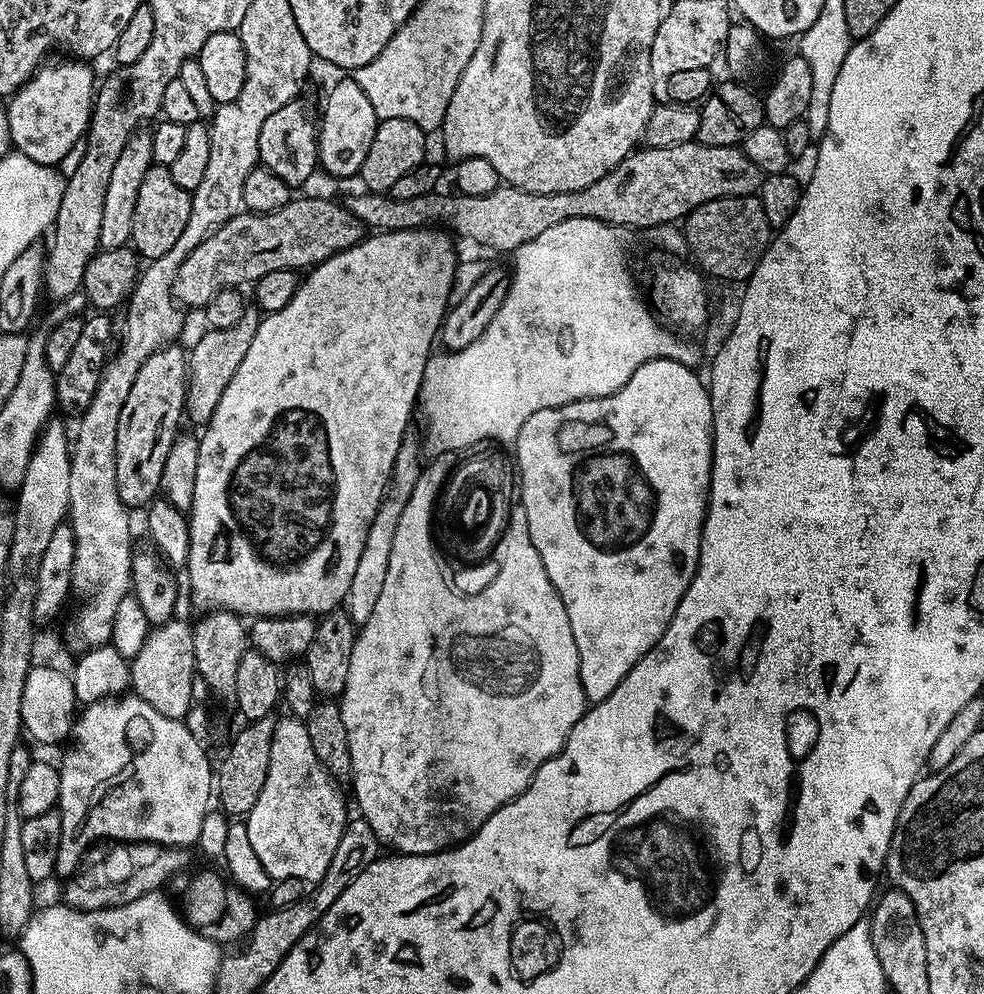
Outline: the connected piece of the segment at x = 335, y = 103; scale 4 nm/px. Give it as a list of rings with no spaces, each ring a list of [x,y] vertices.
[[[354,78],[338,81],[329,90],[320,116],[318,112],[316,154],[319,167],[325,168],[332,176],[355,177],[370,150],[370,142],[374,142],[374,134],[380,121],[370,98],[366,98],[366,90],[362,90],[362,86],[358,86]]]

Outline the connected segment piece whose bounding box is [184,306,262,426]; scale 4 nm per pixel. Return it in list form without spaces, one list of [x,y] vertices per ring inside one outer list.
[[[245,307],[242,318],[234,322],[234,326],[226,326],[226,330],[208,328],[196,340],[192,352],[187,353],[188,383],[184,389],[184,416],[192,424],[203,426],[214,414],[218,401],[222,398],[226,386],[230,386],[230,378],[234,378],[238,366],[242,366],[242,358],[246,358],[246,350],[250,350],[250,342],[254,342],[254,334],[258,330],[262,316],[255,307]]]

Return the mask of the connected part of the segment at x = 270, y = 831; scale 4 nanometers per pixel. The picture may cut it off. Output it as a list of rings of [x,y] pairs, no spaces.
[[[277,719],[276,729],[270,742],[270,766],[266,774],[266,786],[262,786],[262,794],[258,794],[258,802],[249,810],[246,817],[246,831],[254,853],[265,867],[273,881],[308,880],[315,882],[323,878],[330,866],[330,858],[334,858],[334,850],[338,850],[338,841],[342,838],[342,830],[350,819],[348,808],[344,805],[344,796],[339,792],[337,781],[318,762],[314,750],[310,746],[308,725],[303,719]]]

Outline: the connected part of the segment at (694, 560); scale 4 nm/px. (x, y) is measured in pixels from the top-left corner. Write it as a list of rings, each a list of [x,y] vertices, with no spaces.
[[[651,360],[638,366],[630,382],[614,394],[570,402],[557,408],[538,410],[538,414],[530,414],[514,441],[518,500],[526,510],[526,522],[530,522],[530,538],[534,542],[534,550],[538,550],[542,566],[546,566],[546,574],[566,606],[570,630],[574,630],[574,642],[578,642],[584,698],[592,704],[600,704],[610,698],[618,682],[622,682],[622,678],[630,674],[634,665],[660,641],[666,626],[670,626],[674,618],[674,610],[678,610],[678,602],[686,594],[696,573],[700,557],[700,535],[704,532],[708,493],[712,487],[712,397],[708,395],[705,381],[700,381],[696,374],[685,364],[673,360]]]

